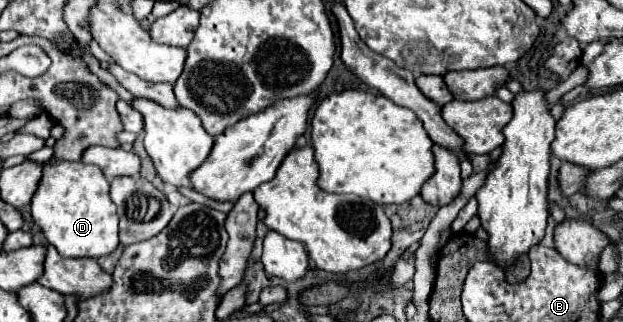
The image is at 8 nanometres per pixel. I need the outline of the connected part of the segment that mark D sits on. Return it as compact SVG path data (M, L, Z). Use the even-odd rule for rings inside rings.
M52 157L42 167L42 179L32 197L32 219L42 229L50 245L58 249L62 257L102 257L118 247L118 215L110 199L110 185L96 165L84 165L80 161L66 161Z

